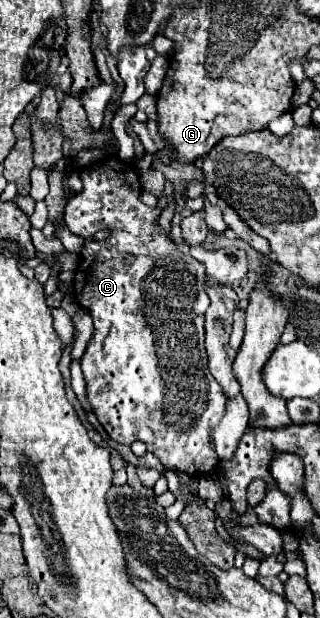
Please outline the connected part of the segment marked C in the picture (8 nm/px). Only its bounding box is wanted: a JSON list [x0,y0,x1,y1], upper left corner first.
[64,156,226,475]

